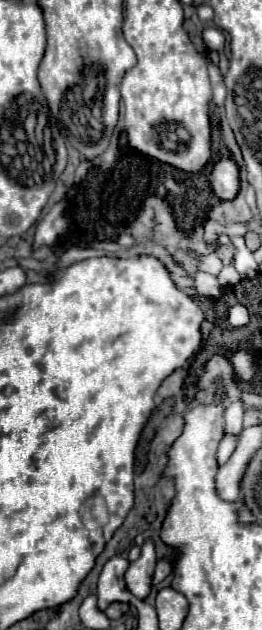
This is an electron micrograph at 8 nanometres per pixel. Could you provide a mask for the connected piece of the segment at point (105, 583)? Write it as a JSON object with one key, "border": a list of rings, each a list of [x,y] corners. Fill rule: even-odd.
{"border":[[[113,556],[99,575],[97,584],[97,608],[103,612],[111,602],[131,602],[133,594],[127,590],[123,574],[129,566],[129,560]]]}

